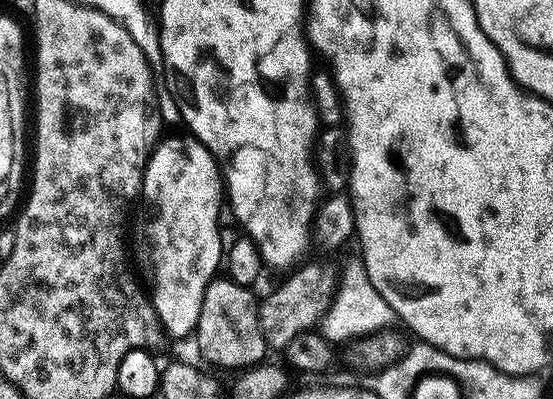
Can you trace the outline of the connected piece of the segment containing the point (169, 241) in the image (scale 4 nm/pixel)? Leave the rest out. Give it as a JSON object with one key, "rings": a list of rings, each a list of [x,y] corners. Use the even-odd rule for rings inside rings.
{"rings":[[[168,135],[155,145],[143,172],[141,193],[155,211],[151,220],[155,292],[150,293],[150,298],[168,337],[190,337],[196,331],[205,290],[225,260],[225,240],[219,237],[219,207],[225,204],[221,165],[202,140],[182,135]]]}

